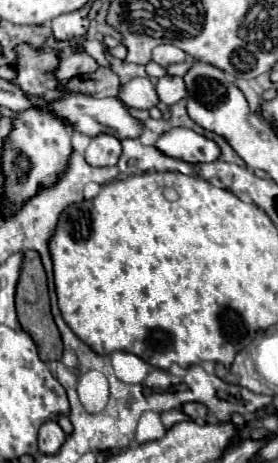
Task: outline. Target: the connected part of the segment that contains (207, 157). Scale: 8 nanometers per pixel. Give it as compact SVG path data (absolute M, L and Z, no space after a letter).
M177 127L177 129L171 129L169 133L163 133L155 143L155 147L169 157L175 157L193 165L203 161L215 161L221 155L221 149L213 139L207 139L205 135L199 135L185 127Z

